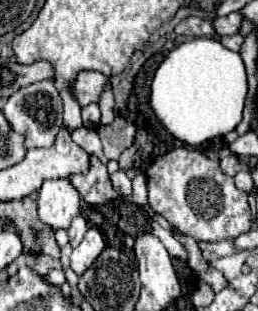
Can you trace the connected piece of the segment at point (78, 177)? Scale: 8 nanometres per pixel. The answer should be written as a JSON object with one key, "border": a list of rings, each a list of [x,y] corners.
{"border":[[[90,156],[90,170],[86,174],[72,174],[68,180],[78,190],[80,198],[88,204],[102,206],[104,202],[118,198],[118,192],[112,188],[106,166],[96,156]]]}

